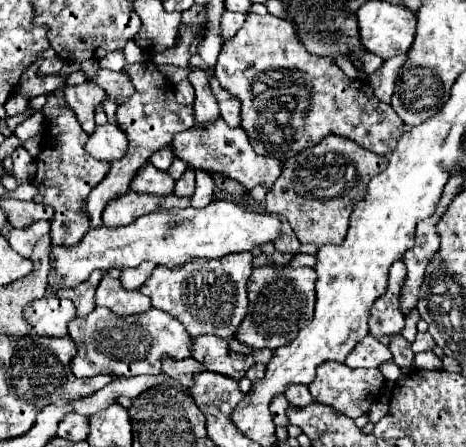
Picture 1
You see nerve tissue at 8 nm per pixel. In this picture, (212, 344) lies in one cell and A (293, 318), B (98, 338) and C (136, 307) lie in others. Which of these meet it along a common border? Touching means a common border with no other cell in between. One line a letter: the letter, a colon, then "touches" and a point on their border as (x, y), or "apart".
A: touches (264, 348)
B: touches (190, 348)
C: apart

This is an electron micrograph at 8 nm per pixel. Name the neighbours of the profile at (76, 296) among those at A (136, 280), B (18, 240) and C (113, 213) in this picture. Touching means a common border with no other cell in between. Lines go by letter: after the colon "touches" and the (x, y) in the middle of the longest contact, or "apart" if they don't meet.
A: apart
B: apart
C: apart

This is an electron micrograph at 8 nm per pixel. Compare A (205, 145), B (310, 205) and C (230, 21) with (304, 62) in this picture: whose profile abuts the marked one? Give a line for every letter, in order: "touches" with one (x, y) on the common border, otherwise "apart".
A: touches (255, 149)
B: touches (342, 137)
C: touches (238, 30)

